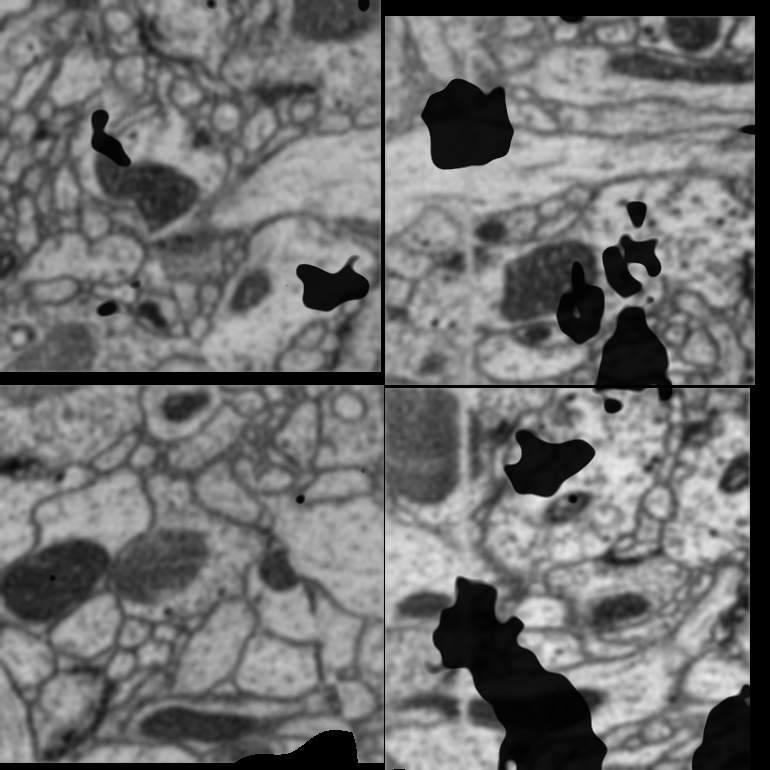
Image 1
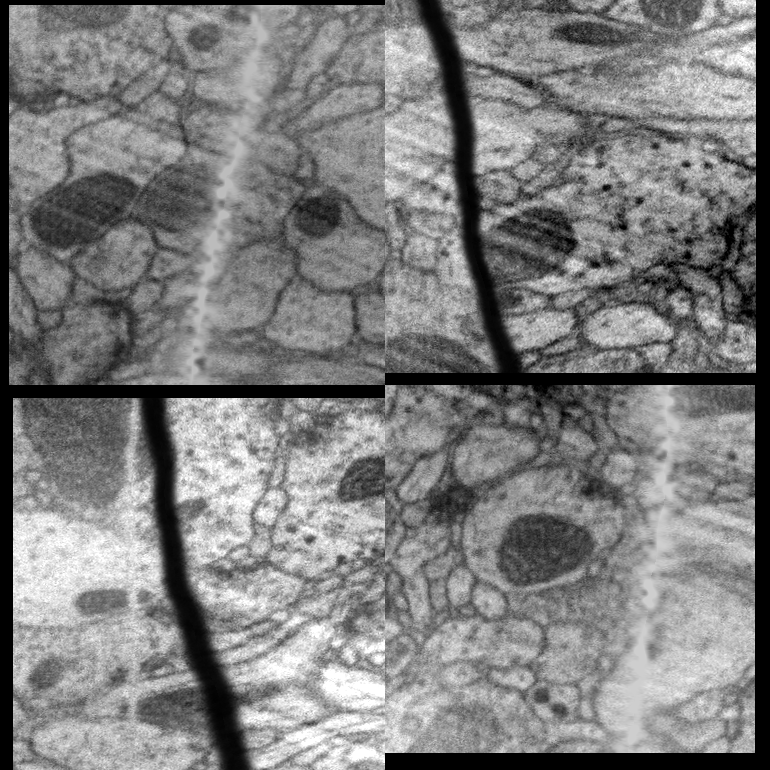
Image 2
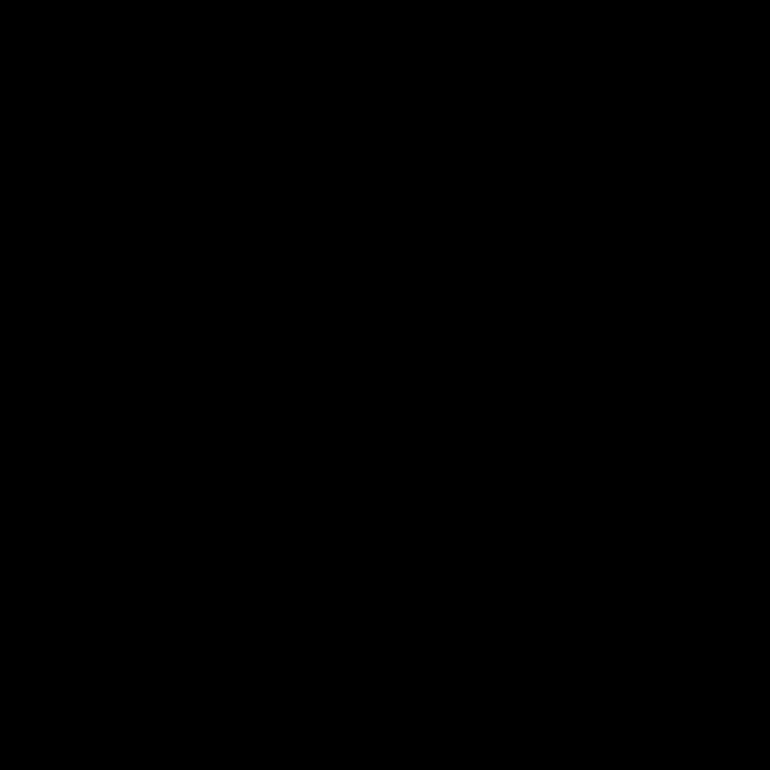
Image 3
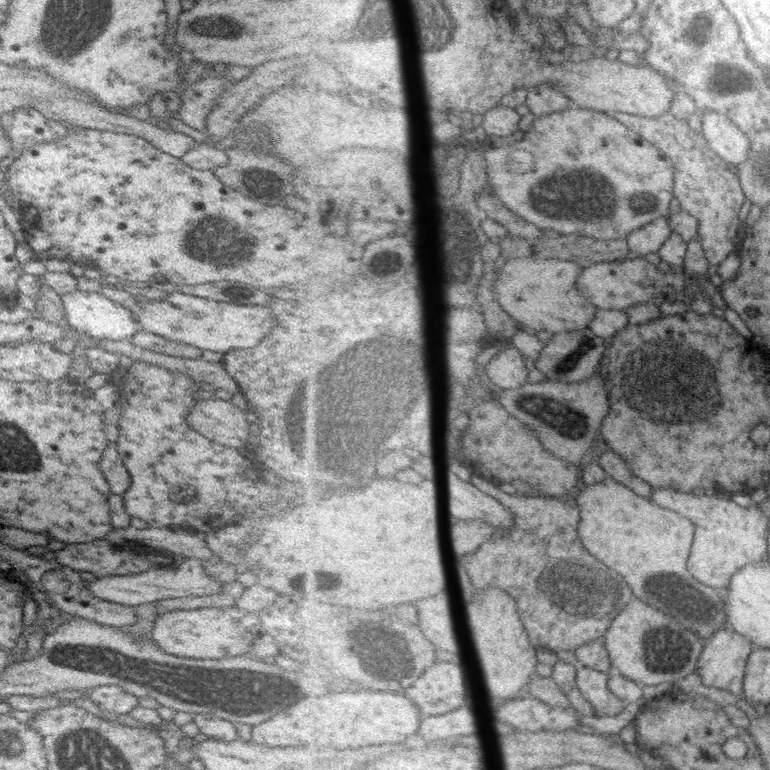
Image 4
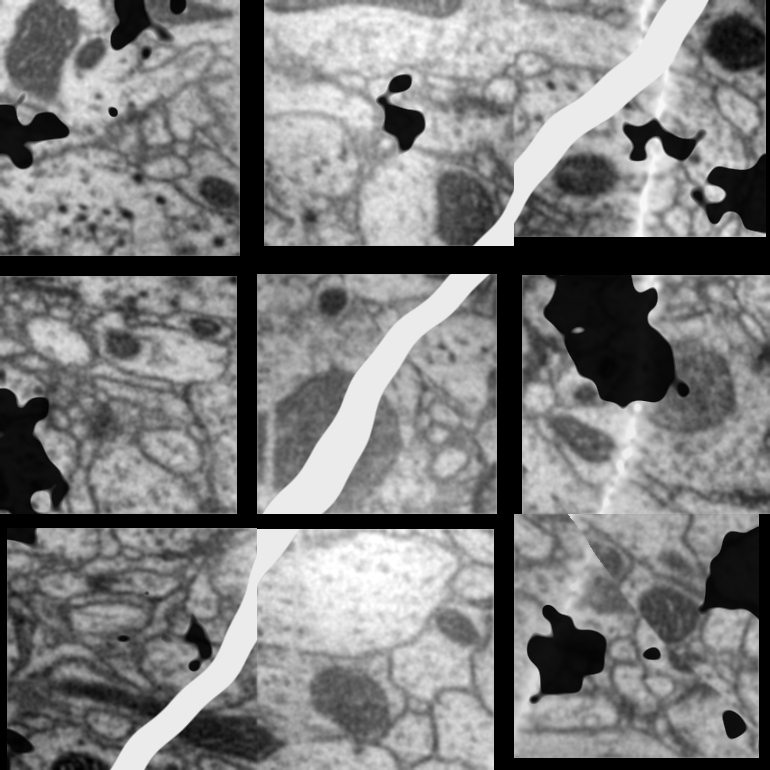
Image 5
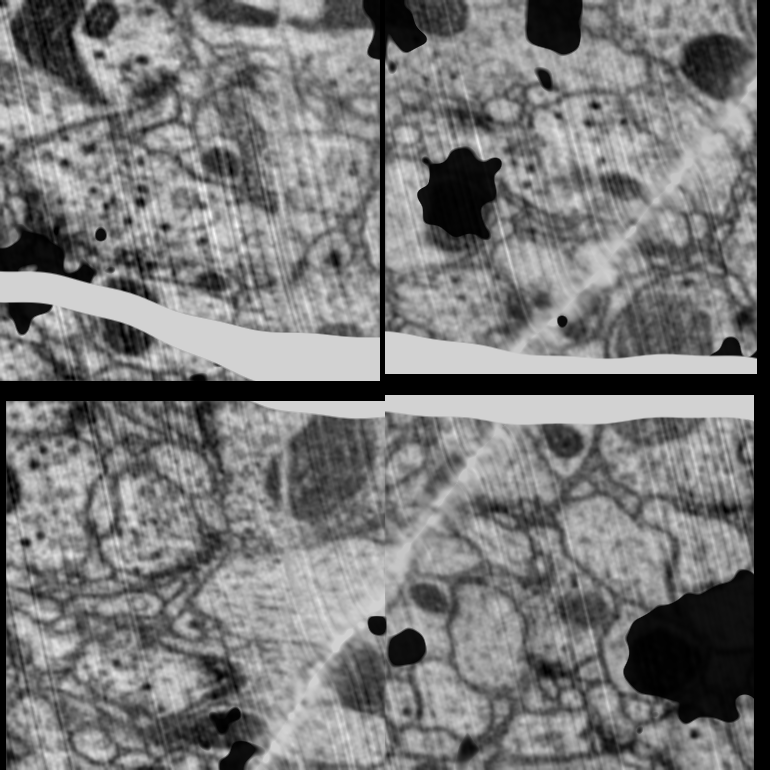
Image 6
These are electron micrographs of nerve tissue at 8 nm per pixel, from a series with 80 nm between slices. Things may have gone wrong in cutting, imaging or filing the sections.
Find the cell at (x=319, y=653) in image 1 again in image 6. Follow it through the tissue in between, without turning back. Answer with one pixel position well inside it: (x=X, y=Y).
(x=397, y=700)

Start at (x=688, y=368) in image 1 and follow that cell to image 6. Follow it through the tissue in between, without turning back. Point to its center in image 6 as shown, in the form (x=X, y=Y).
(x=57, y=319)

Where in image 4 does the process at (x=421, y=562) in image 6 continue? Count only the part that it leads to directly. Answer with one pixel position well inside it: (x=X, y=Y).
(x=466, y=537)

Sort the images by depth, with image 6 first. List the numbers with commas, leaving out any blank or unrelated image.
6, 5, 4, 2, 1

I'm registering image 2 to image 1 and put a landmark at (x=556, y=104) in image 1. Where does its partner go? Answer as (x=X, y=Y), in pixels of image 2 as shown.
(x=526, y=74)

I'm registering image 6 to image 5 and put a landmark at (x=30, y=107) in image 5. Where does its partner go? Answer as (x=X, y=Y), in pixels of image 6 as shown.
(x=39, y=71)

